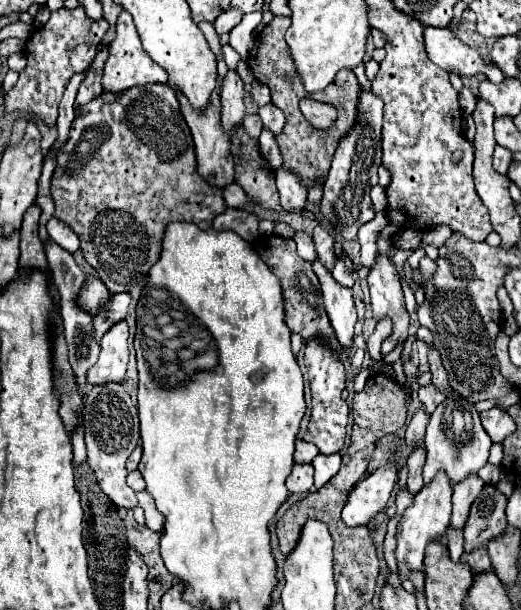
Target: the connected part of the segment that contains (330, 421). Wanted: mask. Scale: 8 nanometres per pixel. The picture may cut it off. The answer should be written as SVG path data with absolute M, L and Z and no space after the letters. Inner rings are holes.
M311 340L305 346L305 366L307 366L307 376L309 376L309 386L313 394L313 412L311 412L311 422L305 432L305 440L315 444L321 454L335 454L343 448L345 442L345 426L347 426L347 402L341 398L341 392L345 390L345 378L347 372L343 368L343 362L321 342Z

